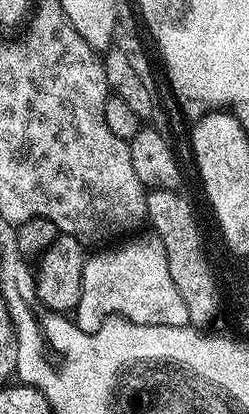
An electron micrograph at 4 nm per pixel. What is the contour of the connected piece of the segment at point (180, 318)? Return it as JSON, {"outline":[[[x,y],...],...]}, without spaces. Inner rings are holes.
{"outline":[[[144,234],[105,246],[97,255],[85,258],[82,293],[74,312],[78,329],[97,331],[109,317],[129,319],[138,325],[189,326],[186,301],[182,301],[182,293],[170,278],[170,265],[166,265],[166,249],[157,235]]]}

